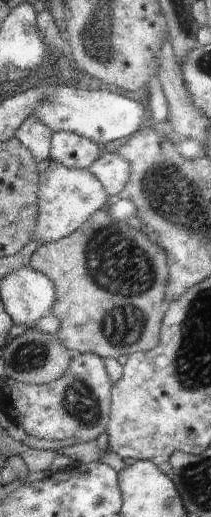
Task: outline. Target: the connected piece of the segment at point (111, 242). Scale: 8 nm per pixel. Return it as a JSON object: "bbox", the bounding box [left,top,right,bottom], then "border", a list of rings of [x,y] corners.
{"bbox":[29,207,169,358],"border":[[[108,207],[101,208],[73,235],[41,244],[31,256],[29,266],[52,278],[56,286],[56,296],[59,299],[56,300],[52,314],[61,322],[57,336],[73,352],[91,352],[99,354],[101,358],[115,358],[152,351],[160,343],[161,326],[166,316],[163,304],[169,276],[167,256],[159,246],[159,258],[149,258],[147,252],[125,232],[128,223],[131,222],[113,219]]]}

